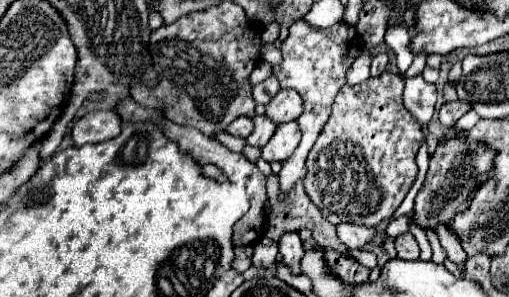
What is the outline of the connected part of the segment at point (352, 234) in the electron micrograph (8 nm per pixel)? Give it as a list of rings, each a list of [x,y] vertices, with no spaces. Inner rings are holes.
[[[340,222],[336,224],[336,232],[338,238],[348,246],[348,248],[362,248],[366,242],[372,240],[374,230],[366,228],[366,226],[358,226],[358,224],[350,224],[350,222]]]

